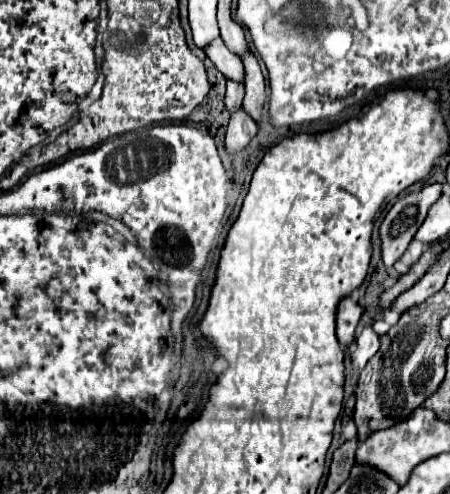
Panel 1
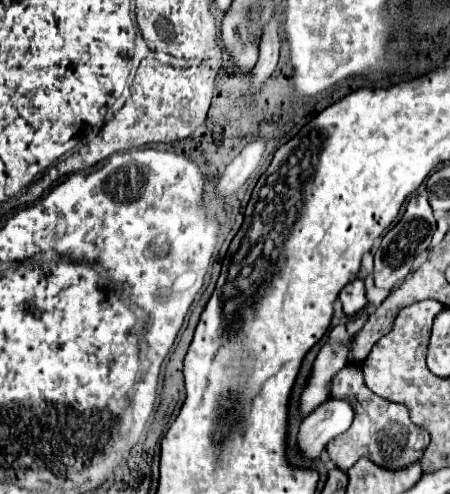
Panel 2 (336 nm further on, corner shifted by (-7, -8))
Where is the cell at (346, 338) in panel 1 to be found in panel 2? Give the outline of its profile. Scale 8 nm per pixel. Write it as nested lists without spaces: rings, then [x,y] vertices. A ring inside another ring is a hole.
[[[360,278],[352,280],[352,284],[344,286],[342,292],[340,292],[340,300],[342,300],[342,306],[344,306],[344,312],[348,316],[356,314],[360,308],[366,306],[366,294],[364,294],[364,282]]]

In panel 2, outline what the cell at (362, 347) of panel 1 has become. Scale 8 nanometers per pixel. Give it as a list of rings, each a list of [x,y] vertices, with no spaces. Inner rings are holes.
[[[326,400],[300,424],[296,448],[302,458],[318,460],[324,446],[352,424],[352,404],[348,400]]]

